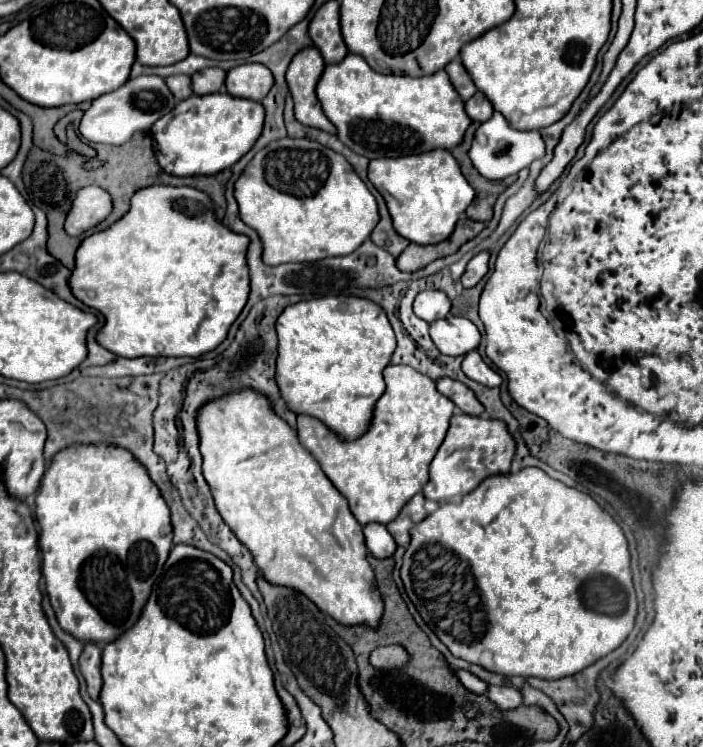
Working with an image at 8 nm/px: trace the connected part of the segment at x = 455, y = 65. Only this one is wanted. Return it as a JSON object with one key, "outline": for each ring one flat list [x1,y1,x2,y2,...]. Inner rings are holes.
{"outline":[[452,59,444,69,446,69,446,73,450,77,450,83,456,89,456,93,462,97,462,101,468,101,476,93,476,87,474,87,468,71,460,63,460,59]]}

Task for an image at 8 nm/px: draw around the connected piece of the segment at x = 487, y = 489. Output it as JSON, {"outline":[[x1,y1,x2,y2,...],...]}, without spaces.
{"outline":[[526,467,520,469,518,473,510,471,504,475,502,473,490,475,472,493,464,495,462,501,442,503,424,521,416,523,412,527,410,543,402,557,400,579,404,583,406,595,418,609,424,623,436,633,436,637,450,649,454,657,460,657,468,663,476,663,492,673,502,673,506,677,522,675,522,677,552,679,552,677,574,675,576,671,582,671,584,667,592,665,600,657,620,647,620,643,632,631,636,617,636,593,630,573,630,553,622,529,590,495,566,487,564,483,548,477,538,467]]}

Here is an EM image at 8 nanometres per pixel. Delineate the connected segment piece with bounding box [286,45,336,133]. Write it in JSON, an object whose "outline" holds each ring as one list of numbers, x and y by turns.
{"outline":[[312,45,302,47,294,55,294,59,286,71,286,83,288,83,292,99,294,99,296,119,302,125,316,127,316,129,322,129,328,133,336,133,336,127,332,127,332,123,324,115,320,101,316,99,316,93,314,93,318,77,324,71,324,65,326,65,324,57,320,55,320,51,316,47,312,47]]}

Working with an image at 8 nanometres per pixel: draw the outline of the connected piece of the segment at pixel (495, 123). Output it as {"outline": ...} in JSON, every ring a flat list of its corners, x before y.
{"outline":[[496,111,486,123,482,123,476,129,468,155,472,159,472,165,478,169,478,173,484,175,486,179,504,179,528,167,534,159,540,159,544,155,544,141,538,131,518,131,508,127,506,119]]}

